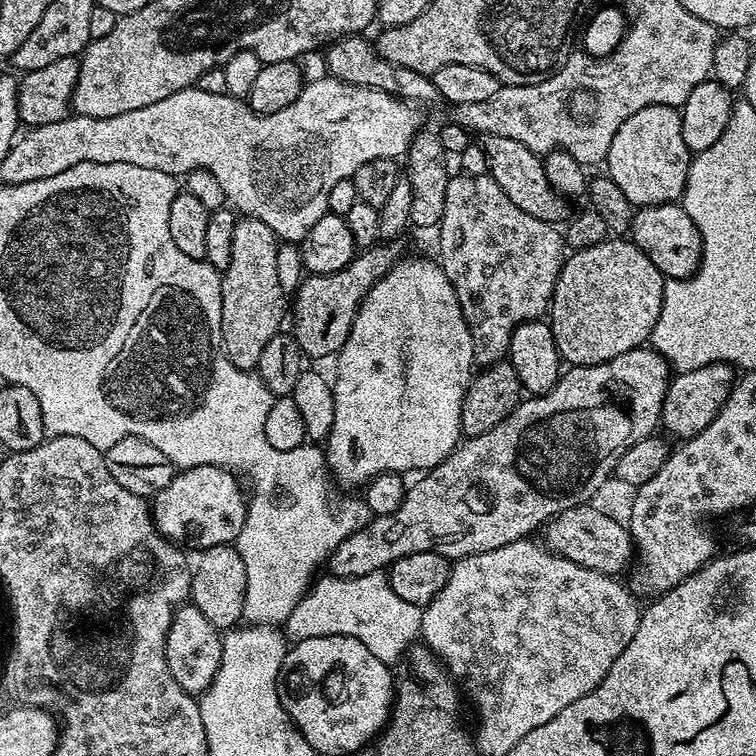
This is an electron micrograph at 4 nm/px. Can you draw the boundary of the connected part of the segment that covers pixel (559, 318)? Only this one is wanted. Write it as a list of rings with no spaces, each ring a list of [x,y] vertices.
[[[609,238],[594,246],[575,249],[560,268],[550,305],[550,323],[561,361],[577,368],[594,366],[610,362],[610,358],[618,358],[626,350],[647,345],[658,314],[662,314],[665,279],[658,266],[631,239]]]

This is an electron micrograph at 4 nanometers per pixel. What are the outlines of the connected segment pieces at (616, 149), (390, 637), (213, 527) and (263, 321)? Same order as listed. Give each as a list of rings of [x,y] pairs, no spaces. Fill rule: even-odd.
[[[665,104],[658,106],[646,106],[646,110],[638,110],[614,134],[614,142],[610,142],[610,150],[606,161],[607,175],[622,189],[622,194],[630,198],[630,202],[636,208],[645,208],[655,204],[675,204],[684,195],[686,178],[688,177],[688,165],[690,153],[686,142],[682,142],[682,116],[679,111]]]
[[[383,571],[362,574],[361,576],[333,576],[321,575],[294,606],[287,621],[282,625],[289,641],[305,640],[306,638],[322,638],[323,636],[349,636],[358,638],[374,658],[382,663],[392,666],[395,660],[399,661],[420,636],[420,623],[422,622],[421,605],[414,602],[405,602],[398,598],[390,586],[387,575]]]
[[[209,464],[177,471],[170,486],[166,486],[164,492],[157,492],[151,501],[152,520],[166,539],[189,549],[203,550],[232,544],[238,538],[248,513],[246,492],[242,484],[240,489],[239,482],[241,484],[237,473]]]
[[[251,218],[237,219],[234,226],[234,242],[230,246],[230,266],[223,269],[220,278],[222,290],[222,342],[224,352],[234,362],[234,366],[255,369],[262,358],[262,350],[266,350],[266,342],[274,338],[285,327],[284,294],[278,280],[278,237],[266,226],[266,222]]]

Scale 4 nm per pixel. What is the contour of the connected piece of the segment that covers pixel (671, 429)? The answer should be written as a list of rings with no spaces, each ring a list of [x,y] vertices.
[[[721,360],[710,366],[698,366],[698,370],[689,372],[676,372],[669,379],[666,398],[662,402],[660,424],[669,437],[677,436],[677,441],[689,440],[691,436],[698,435],[722,410],[732,392],[732,385],[738,379],[738,372],[731,364],[724,364]]]

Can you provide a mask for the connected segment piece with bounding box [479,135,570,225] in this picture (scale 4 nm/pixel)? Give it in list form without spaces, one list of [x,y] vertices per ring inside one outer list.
[[[485,135],[479,143],[486,154],[488,175],[494,178],[494,182],[498,182],[498,186],[502,186],[502,194],[506,194],[506,198],[510,198],[510,202],[514,202],[518,210],[526,210],[530,218],[538,218],[551,225],[560,222],[556,220],[564,222],[569,219],[569,201],[553,190],[550,182],[546,182],[544,162],[537,153],[522,146],[522,142],[514,142],[514,138],[505,136]]]

